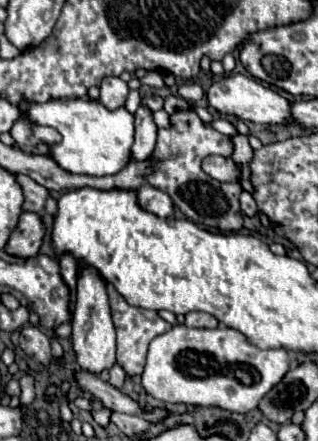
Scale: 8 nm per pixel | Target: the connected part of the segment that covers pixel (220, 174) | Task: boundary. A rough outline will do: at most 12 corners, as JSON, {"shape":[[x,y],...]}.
{"shape":[[206,156],[202,170],[218,182],[232,182],[232,166],[222,156]]}

